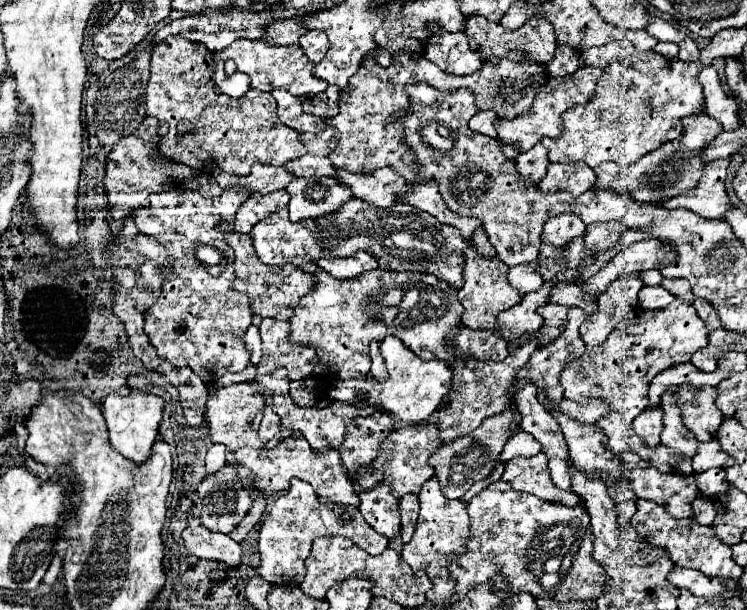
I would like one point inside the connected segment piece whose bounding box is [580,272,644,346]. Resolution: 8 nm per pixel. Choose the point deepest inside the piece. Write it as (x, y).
(621, 296)

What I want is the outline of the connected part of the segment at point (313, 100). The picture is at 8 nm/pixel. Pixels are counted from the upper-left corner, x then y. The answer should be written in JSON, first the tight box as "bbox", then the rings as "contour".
{"bbox":[300,86,340,120],"contour":[[[330,86],[320,94],[302,96],[300,102],[302,102],[302,108],[308,114],[318,116],[322,120],[328,120],[328,118],[334,118],[339,112],[339,96],[340,89],[336,88],[336,86]]]}

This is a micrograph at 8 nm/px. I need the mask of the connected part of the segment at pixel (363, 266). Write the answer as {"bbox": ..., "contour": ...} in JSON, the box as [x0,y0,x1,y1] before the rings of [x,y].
{"bbox":[316,252,378,278],"contour":[[[356,252],[350,258],[320,258],[316,264],[330,272],[334,278],[354,278],[366,270],[378,268],[378,262],[374,262],[372,254],[366,252]]]}

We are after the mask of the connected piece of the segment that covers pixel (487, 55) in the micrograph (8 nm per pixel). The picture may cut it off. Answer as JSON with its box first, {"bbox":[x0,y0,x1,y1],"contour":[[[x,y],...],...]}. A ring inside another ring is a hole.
{"bbox":[466,16,556,64],"contour":[[[468,16],[466,18],[466,36],[470,40],[470,46],[474,46],[476,52],[482,54],[484,62],[498,62],[508,56],[508,52],[520,52],[526,60],[548,64],[554,58],[556,42],[554,42],[554,28],[544,18],[530,18],[522,28],[518,30],[506,30],[500,24],[492,24],[482,16]]]}

